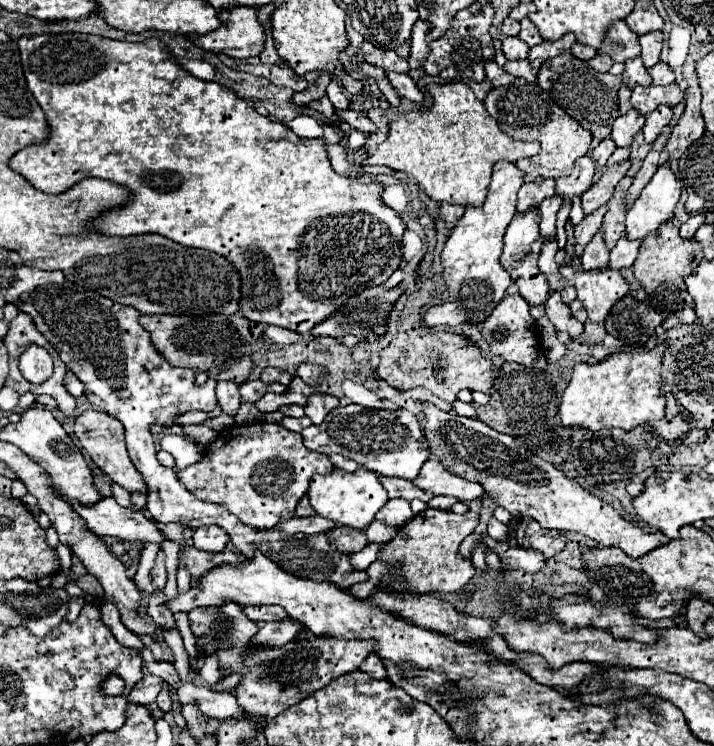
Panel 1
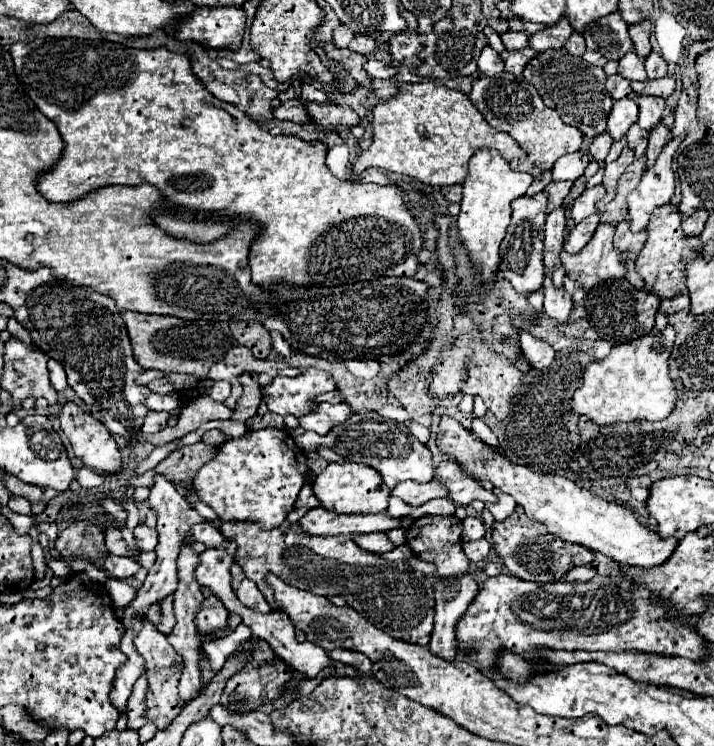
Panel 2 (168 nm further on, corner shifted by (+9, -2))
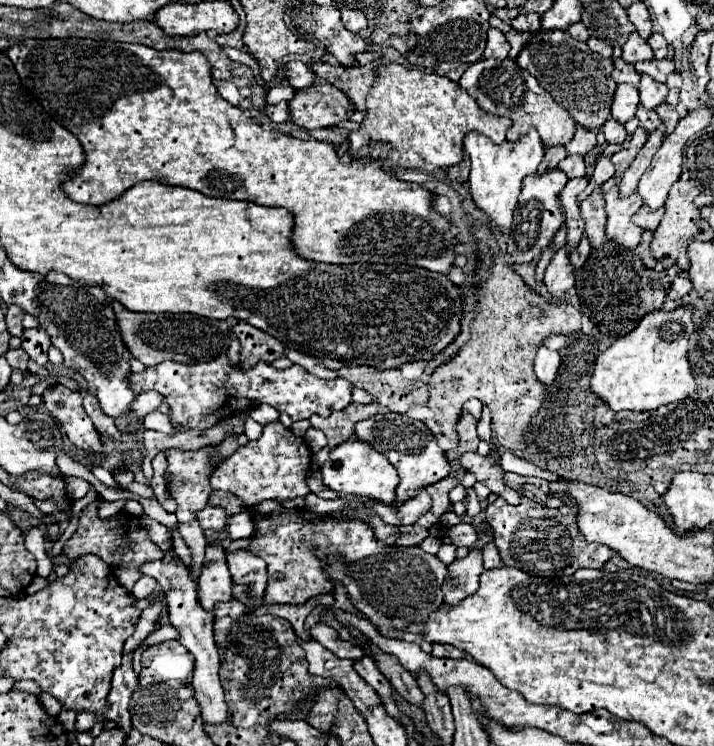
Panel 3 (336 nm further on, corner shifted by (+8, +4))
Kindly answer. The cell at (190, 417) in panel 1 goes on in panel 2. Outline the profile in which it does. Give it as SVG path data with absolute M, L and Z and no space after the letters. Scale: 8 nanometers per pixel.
M149 412L143 422L143 434L153 434L163 430L167 426L167 420L173 416L175 412Z

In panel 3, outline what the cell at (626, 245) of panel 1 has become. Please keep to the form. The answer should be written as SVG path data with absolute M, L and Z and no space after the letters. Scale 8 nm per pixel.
M642 206L642 208L634 214L634 222L636 222L640 228L644 228L644 230L652 230L652 232L654 232L654 230L658 228L662 216L664 216L664 206L662 206L662 208L656 208L656 210L650 210L648 206Z

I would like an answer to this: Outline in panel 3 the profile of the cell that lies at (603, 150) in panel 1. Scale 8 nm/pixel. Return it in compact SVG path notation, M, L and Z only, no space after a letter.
M608 118L604 122L602 130L604 130L604 136L606 136L608 144L622 144L626 140L626 128L624 128L624 124L620 124L614 118Z

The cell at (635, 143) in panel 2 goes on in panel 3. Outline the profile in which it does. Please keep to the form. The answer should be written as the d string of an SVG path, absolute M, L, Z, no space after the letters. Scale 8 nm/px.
M642 104L638 106L638 112L636 116L640 118L640 126L646 130L646 132L652 132L654 128L658 128L658 124L662 122L660 116L654 112L654 110L646 110Z

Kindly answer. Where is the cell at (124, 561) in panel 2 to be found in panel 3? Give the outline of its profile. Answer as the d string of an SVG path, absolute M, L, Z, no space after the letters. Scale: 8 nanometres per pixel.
M172 560L172 562L148 562L140 568L142 574L152 576L168 602L168 618L170 624L178 630L180 642L192 652L196 666L194 666L194 680L192 686L196 690L196 700L200 702L202 708L202 720L208 724L222 724L226 720L226 702L224 702L224 692L222 684L218 678L218 668L220 668L220 656L214 644L212 636L212 614L206 612L196 596L196 582L190 578L188 568L182 564L182 560Z

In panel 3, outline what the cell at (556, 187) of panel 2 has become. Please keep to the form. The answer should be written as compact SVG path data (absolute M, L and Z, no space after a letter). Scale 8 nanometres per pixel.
M566 156L558 168L562 172L568 174L568 178L578 178L578 176L584 176L586 174L586 166L584 166L584 156Z

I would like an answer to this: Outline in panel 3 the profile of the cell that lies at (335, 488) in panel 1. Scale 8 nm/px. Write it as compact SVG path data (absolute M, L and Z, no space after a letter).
M346 440L338 444L332 452L328 462L322 466L322 476L324 484L338 492L340 496L346 494L360 494L360 496L372 496L380 500L382 504L392 504L396 498L396 486L400 484L400 476L396 468L388 462L388 458L378 452L372 444L362 442L362 440Z

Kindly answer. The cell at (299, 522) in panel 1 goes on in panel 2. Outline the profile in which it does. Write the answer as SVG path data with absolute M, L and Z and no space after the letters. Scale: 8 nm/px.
M313 508L301 520L299 526L305 534L315 536L337 536L337 534L365 534L365 532L387 532L397 528L399 520L387 516L385 512L379 514L329 514L329 510Z

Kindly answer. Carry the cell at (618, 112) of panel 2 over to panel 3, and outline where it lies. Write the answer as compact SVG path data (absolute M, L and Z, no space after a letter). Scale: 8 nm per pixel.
M618 84L614 92L614 102L612 102L612 118L626 124L634 114L638 106L638 90L632 84Z

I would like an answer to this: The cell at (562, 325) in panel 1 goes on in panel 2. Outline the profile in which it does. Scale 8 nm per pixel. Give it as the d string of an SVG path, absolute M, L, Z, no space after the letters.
M545 276L543 282L543 294L545 294L545 304L543 310L551 320L557 322L567 322L569 314L573 310L573 302L571 302L571 294L565 290L557 290L551 282L549 276Z

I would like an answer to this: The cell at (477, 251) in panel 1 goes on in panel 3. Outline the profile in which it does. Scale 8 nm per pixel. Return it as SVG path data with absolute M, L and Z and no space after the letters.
M530 128L530 132L516 142L504 140L502 144L494 144L488 136L478 132L468 132L464 136L464 148L470 154L470 194L476 206L486 212L498 230L506 232L512 226L512 214L522 190L522 178L528 174L534 174L538 170L538 164L544 158L544 144Z

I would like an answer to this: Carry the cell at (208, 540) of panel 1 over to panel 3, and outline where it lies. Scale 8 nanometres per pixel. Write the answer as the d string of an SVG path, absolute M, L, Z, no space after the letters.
M206 504L200 512L198 512L198 522L200 526L206 530L206 528L214 528L214 530L224 530L226 526L226 510L220 508L220 506L212 506L212 504Z

